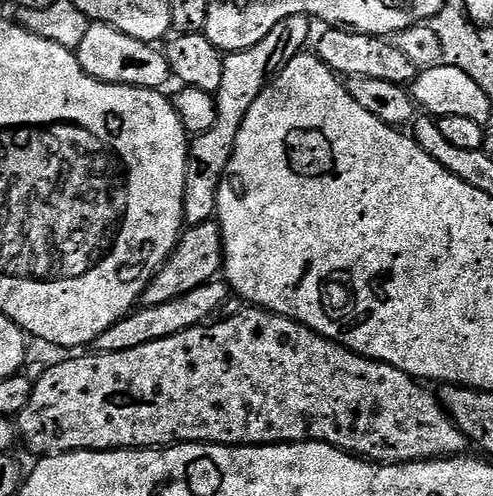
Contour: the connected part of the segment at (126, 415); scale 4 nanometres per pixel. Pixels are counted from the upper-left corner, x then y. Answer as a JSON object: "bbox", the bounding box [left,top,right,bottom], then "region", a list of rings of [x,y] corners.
{"bbox":[16,305,468,463],"region":[[[253,305],[245,308],[247,311],[242,311],[239,315],[234,315],[231,319],[226,319],[223,323],[219,321],[211,322],[209,325],[193,327],[192,329],[184,329],[184,333],[176,333],[172,337],[164,337],[160,341],[148,341],[148,345],[136,345],[136,349],[124,349],[120,353],[93,353],[94,355],[86,355],[90,353],[82,353],[79,359],[66,359],[63,363],[58,363],[55,367],[50,367],[42,376],[37,376],[34,379],[34,389],[32,397],[28,401],[28,405],[24,405],[24,409],[16,416],[16,431],[22,439],[35,451],[35,456],[45,457],[48,455],[64,455],[68,451],[124,451],[127,449],[161,449],[179,443],[225,443],[228,447],[244,446],[244,447],[261,447],[263,445],[277,445],[280,443],[305,443],[313,441],[315,443],[331,443],[334,447],[340,448],[341,451],[348,451],[352,455],[359,456],[363,459],[370,460],[371,463],[420,463],[424,459],[444,459],[455,455],[463,454],[467,450],[468,440],[464,432],[462,432],[456,424],[450,419],[450,414],[442,408],[438,402],[438,396],[433,390],[425,391],[423,384],[419,380],[406,375],[400,369],[396,369],[391,363],[382,363],[379,359],[366,359],[362,355],[358,355],[354,351],[349,351],[346,347],[341,347],[339,343],[333,343],[331,339],[325,339],[320,333],[316,333],[312,329],[308,329],[304,324],[296,322],[294,319],[289,319],[283,315],[277,315],[271,311],[263,311]]]}

